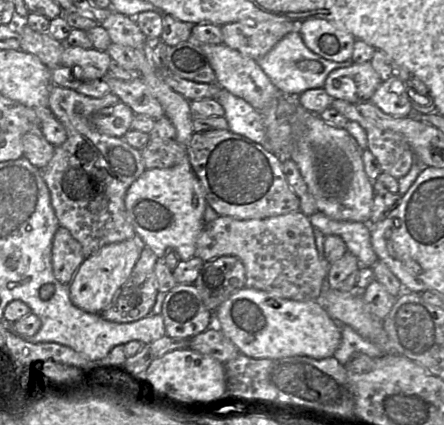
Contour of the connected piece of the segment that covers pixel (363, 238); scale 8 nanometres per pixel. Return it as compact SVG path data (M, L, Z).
M317 212L309 216L314 229L325 236L337 235L341 237L347 251L353 254L361 267L371 267L378 259L371 243L371 230L367 223L332 220L324 214Z

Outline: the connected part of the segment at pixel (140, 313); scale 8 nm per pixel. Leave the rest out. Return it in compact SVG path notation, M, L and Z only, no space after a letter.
M144 246L128 280L119 290L113 303L101 312L111 322L129 323L151 314L157 294L155 264L158 256Z

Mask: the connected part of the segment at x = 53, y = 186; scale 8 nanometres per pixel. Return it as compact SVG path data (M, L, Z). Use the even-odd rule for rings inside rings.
M54 84L48 97L49 108L64 126L67 139L63 144L55 147L52 159L41 169L41 174L49 189L51 205L59 226L69 230L71 235L81 244L85 259L105 245L133 239L136 236L125 208L125 195L131 184L146 170L144 160L140 150L129 145L122 137L103 134L91 123L91 116L95 112L119 102L121 100L113 93L101 98L92 98Z

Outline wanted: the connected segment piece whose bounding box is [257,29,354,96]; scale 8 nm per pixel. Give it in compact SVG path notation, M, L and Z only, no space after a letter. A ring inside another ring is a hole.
M294 30L285 35L267 54L257 59L259 66L263 69L270 81L285 95L299 96L302 92L323 88L329 73L337 68L349 67L353 65L352 60L344 62L334 62L312 52L303 42L299 30ZM315 60L323 67L318 73L303 71L297 67L298 61Z

